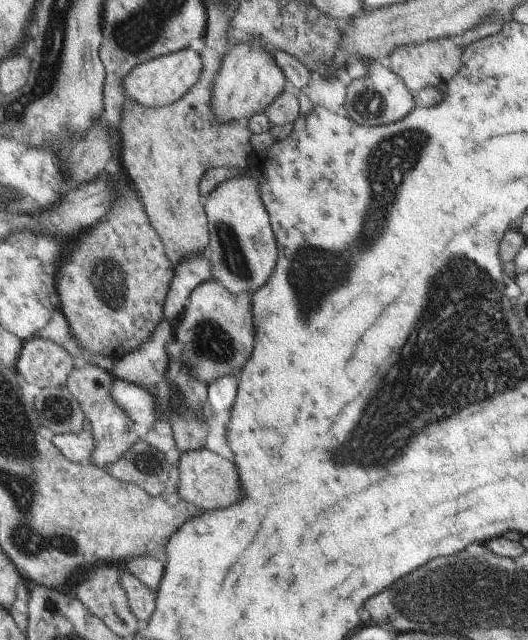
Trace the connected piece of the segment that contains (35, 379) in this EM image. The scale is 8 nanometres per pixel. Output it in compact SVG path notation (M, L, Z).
M35 337L25 342L24 351L17 364L17 370L30 384L40 387L60 387L67 384L71 373L76 369L76 358L62 344L43 337Z

